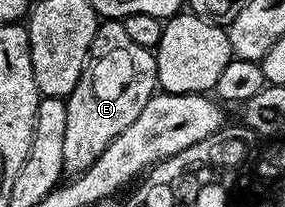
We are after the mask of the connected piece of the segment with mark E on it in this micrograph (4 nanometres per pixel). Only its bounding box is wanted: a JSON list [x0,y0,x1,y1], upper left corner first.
[64,21,158,176]

